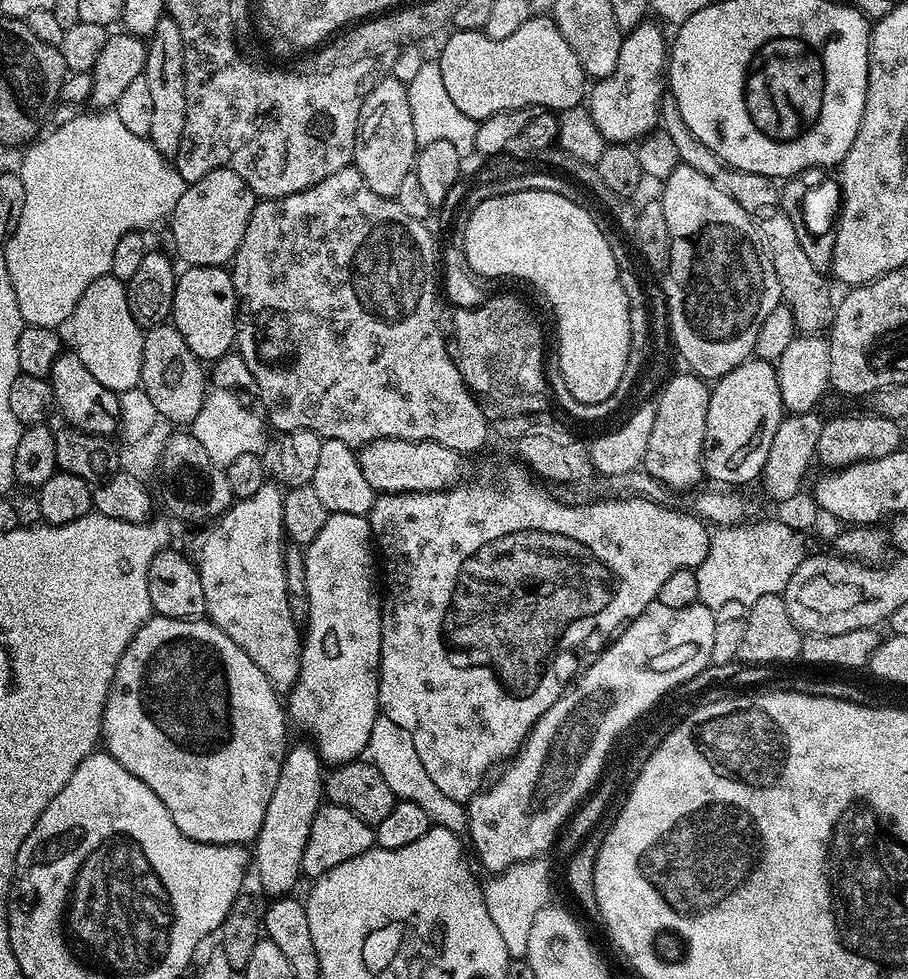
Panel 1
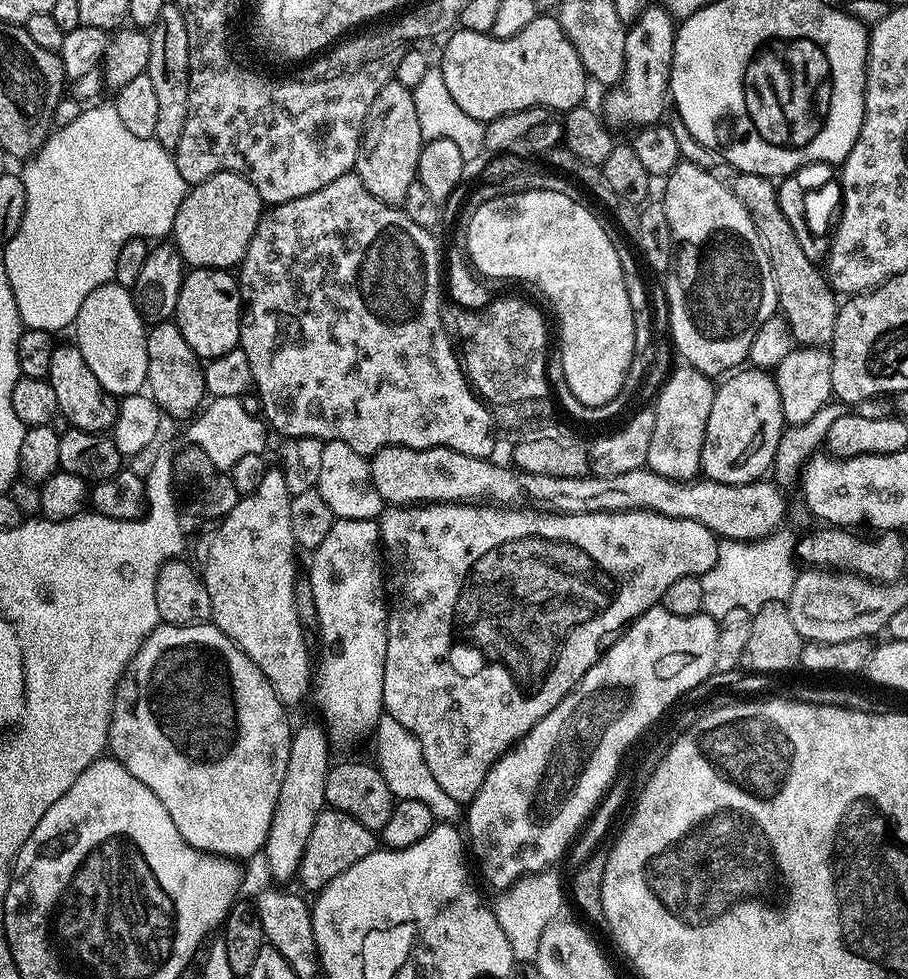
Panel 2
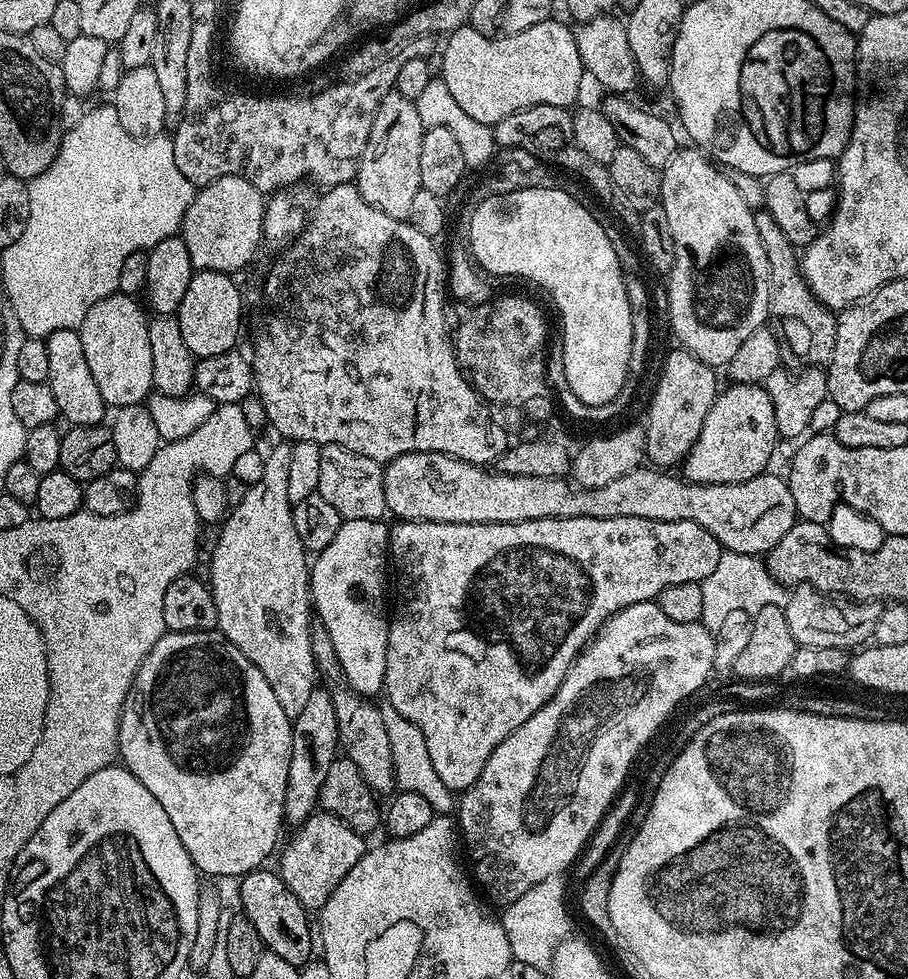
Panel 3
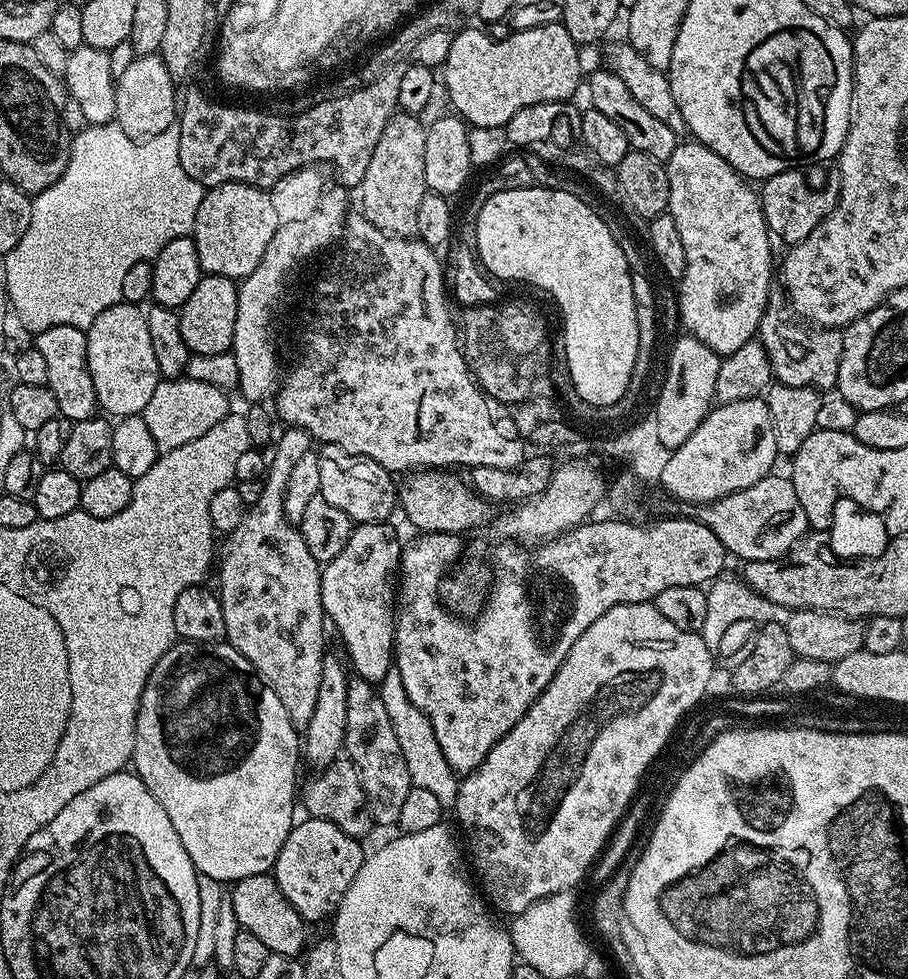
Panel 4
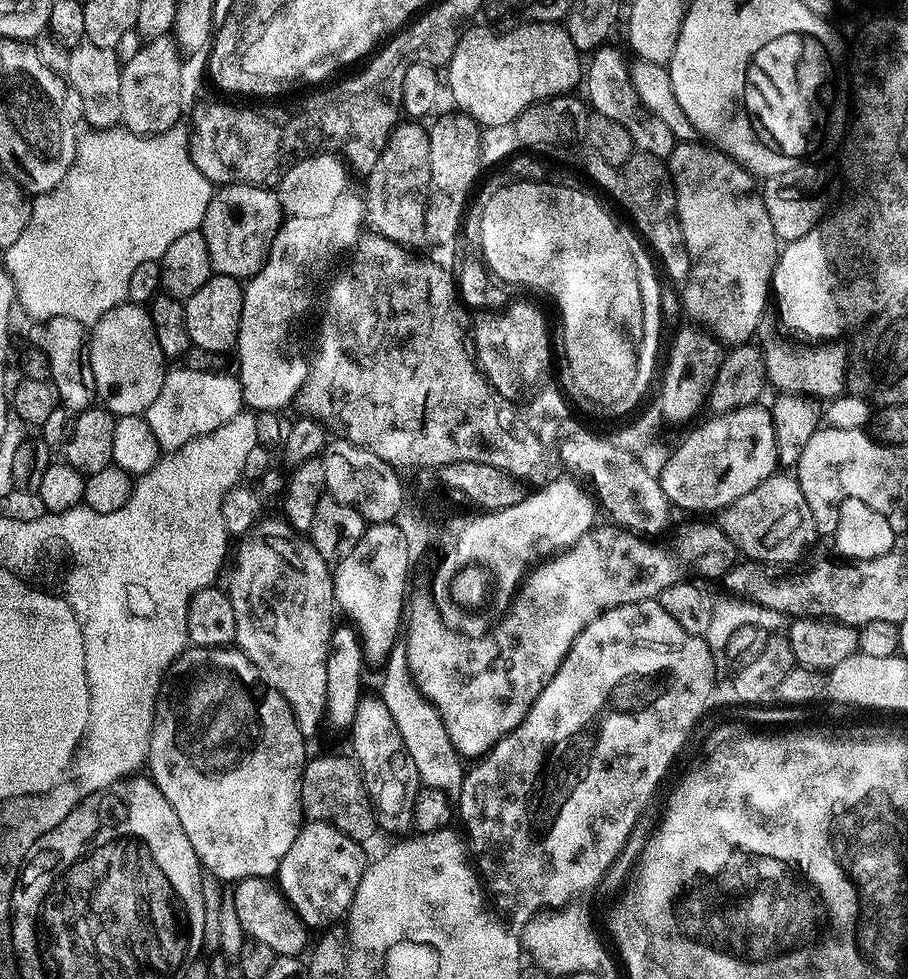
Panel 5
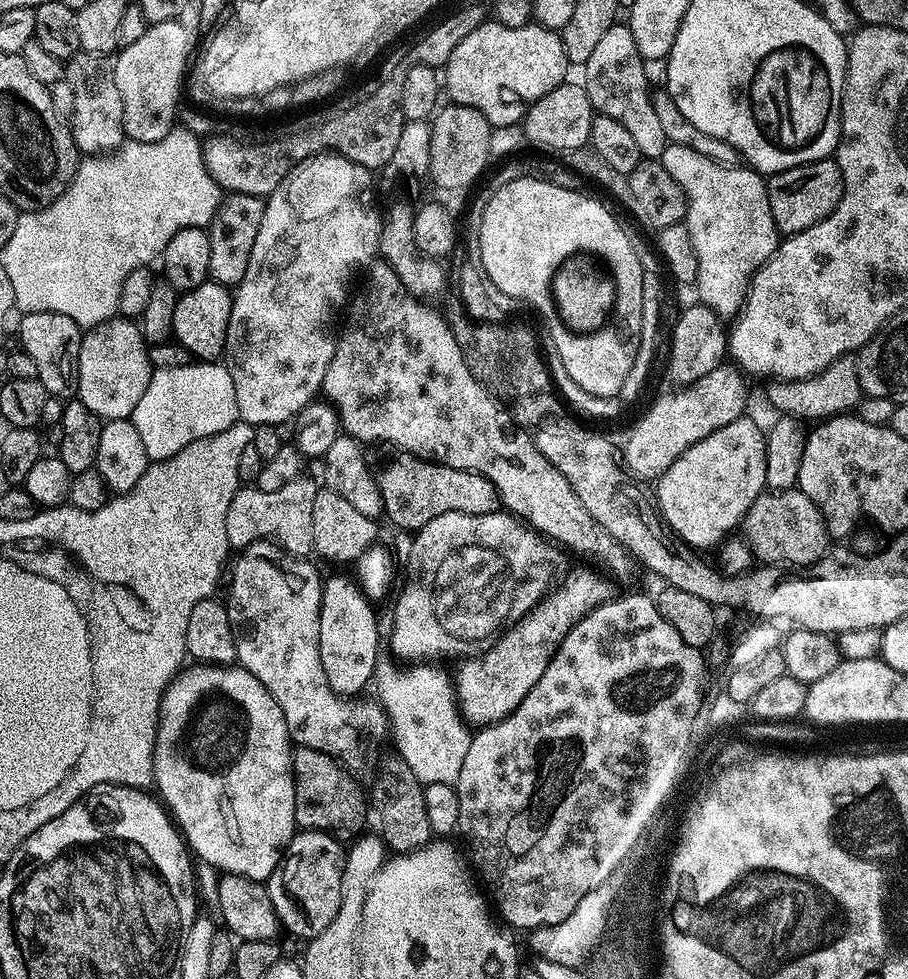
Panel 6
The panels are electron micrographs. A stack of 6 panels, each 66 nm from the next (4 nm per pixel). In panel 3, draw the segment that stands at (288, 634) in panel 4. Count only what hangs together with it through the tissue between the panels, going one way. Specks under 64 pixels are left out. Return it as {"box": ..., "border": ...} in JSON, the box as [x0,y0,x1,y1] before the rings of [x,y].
{"box":[207,442,318,721],"border":[[[288,442],[276,443],[280,444],[274,445],[270,450],[267,449],[264,458],[266,467],[260,481],[249,484],[243,489],[244,497],[237,504],[235,501],[231,505],[230,511],[224,516],[222,523],[219,525],[218,530],[220,530],[220,533],[217,534],[216,545],[212,548],[212,565],[208,568],[209,577],[207,576],[207,579],[210,581],[214,606],[218,610],[216,628],[220,635],[225,636],[234,646],[238,646],[238,650],[242,650],[242,654],[246,654],[246,658],[250,658],[250,662],[254,662],[254,666],[258,666],[258,670],[262,670],[266,682],[270,682],[270,690],[274,690],[275,696],[278,697],[282,710],[286,710],[289,720],[294,721],[298,718],[298,714],[302,714],[302,710],[305,709],[310,694],[318,687],[314,650],[310,646],[310,626],[314,619],[314,605],[310,583],[310,556],[298,538],[298,530],[294,530],[294,518],[292,517],[293,502],[289,495],[289,467],[290,458],[292,457],[292,444]]]}

